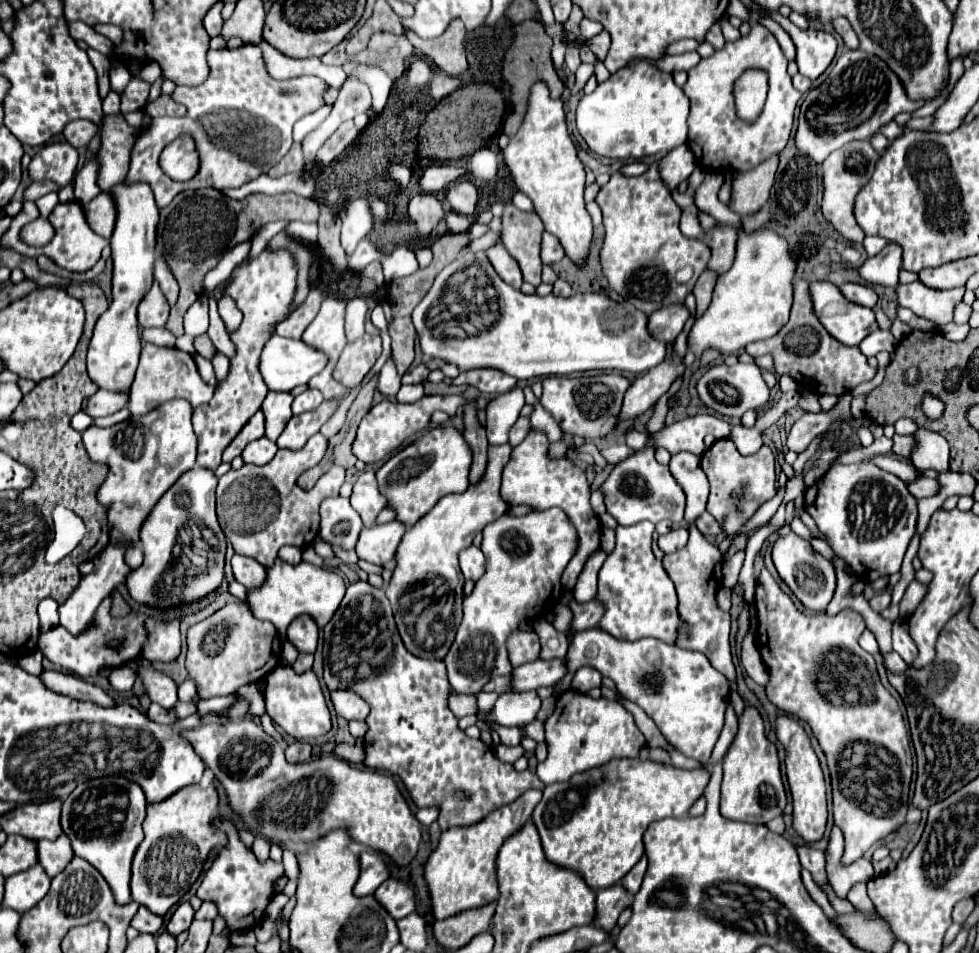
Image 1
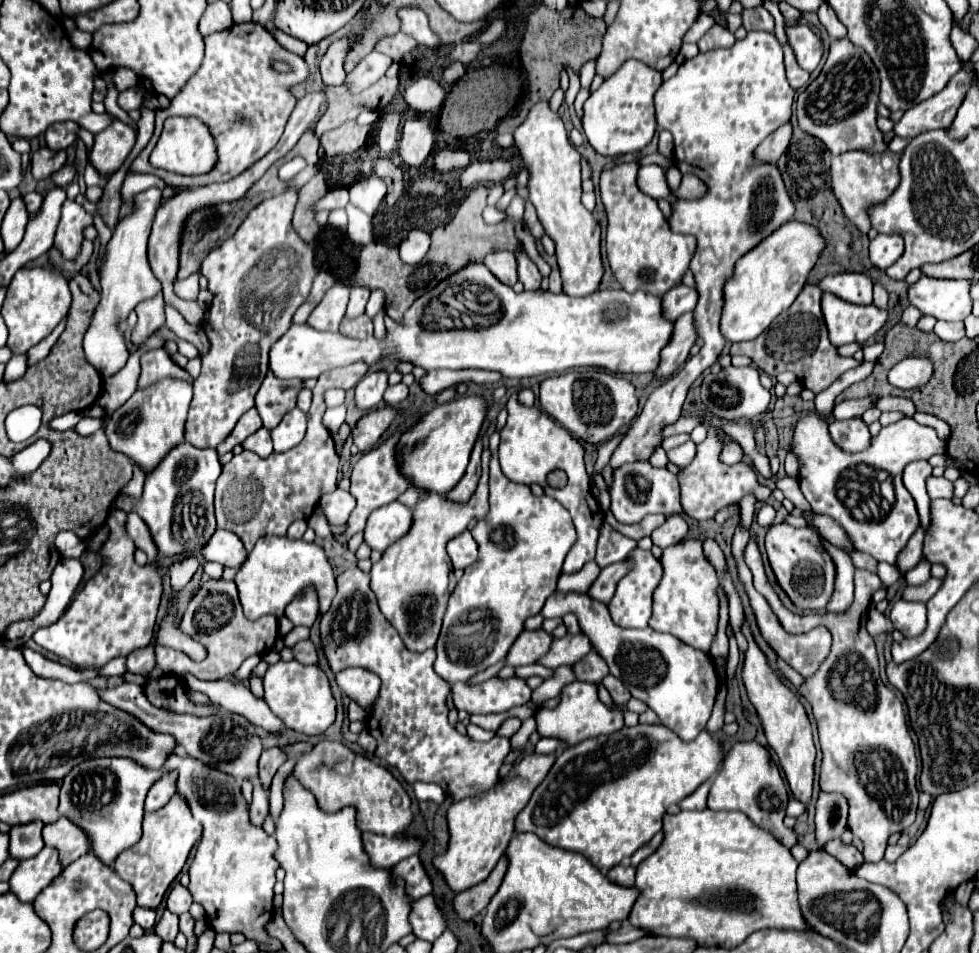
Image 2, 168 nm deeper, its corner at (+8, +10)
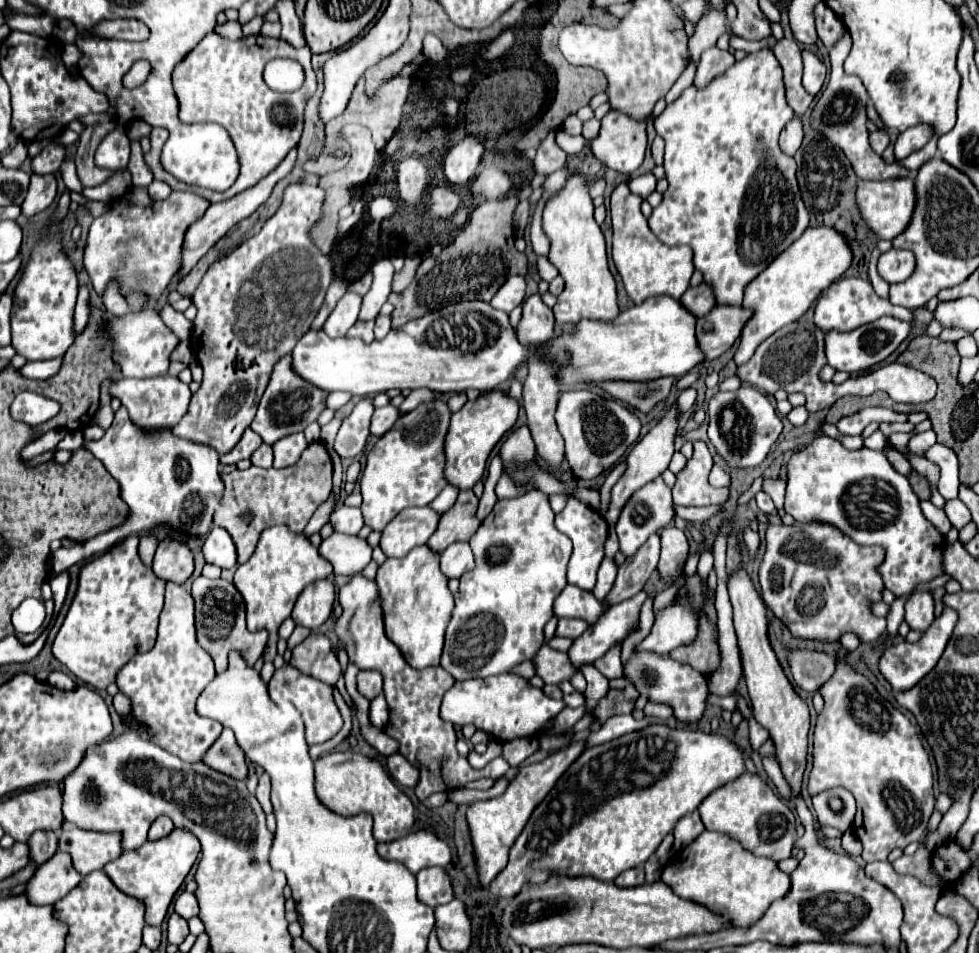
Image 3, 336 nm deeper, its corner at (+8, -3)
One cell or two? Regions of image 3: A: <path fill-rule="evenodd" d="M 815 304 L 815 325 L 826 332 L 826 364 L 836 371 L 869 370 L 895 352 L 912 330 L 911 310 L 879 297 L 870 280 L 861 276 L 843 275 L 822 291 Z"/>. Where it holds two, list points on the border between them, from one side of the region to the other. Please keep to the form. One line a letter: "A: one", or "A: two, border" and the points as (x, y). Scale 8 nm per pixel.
A: two, border (909, 322), (892, 315), (884, 315), (850, 331), (837, 331), (831, 328), (826, 332)

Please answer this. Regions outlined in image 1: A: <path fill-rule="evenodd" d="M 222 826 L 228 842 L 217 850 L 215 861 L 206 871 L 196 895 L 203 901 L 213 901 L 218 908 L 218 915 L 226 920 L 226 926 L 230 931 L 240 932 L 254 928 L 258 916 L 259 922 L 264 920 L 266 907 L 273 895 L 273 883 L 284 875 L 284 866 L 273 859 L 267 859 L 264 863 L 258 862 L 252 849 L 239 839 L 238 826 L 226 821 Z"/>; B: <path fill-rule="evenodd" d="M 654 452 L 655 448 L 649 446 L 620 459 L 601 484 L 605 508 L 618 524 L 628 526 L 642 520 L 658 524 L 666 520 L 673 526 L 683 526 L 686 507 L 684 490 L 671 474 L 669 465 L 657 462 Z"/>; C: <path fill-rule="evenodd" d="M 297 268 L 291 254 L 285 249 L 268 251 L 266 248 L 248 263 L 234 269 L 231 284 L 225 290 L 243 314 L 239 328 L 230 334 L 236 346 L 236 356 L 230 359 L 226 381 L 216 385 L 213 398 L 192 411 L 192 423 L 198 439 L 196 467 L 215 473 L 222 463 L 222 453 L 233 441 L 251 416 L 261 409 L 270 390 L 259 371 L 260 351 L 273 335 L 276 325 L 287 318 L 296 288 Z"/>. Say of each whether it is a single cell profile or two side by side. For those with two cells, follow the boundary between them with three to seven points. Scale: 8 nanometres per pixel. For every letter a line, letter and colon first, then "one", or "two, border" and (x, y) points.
A: one
B: one
C: one

